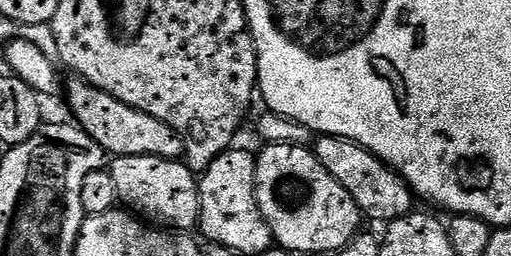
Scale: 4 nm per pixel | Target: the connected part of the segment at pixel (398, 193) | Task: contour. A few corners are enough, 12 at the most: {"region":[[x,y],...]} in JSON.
{"region":[[319,135],[321,167],[380,223],[416,208],[407,180],[356,141]]}

